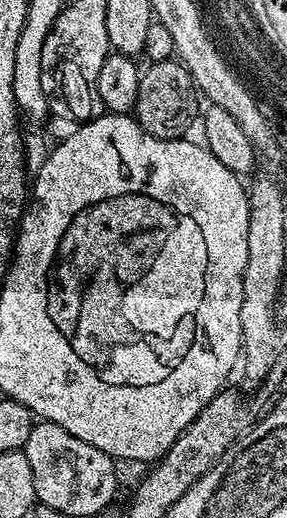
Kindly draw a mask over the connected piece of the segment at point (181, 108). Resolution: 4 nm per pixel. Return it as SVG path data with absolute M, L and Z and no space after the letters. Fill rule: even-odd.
M178 60L152 62L139 75L137 104L133 117L139 127L158 138L183 138L200 113L200 95L186 66ZM196 113L196 114L195 114Z

